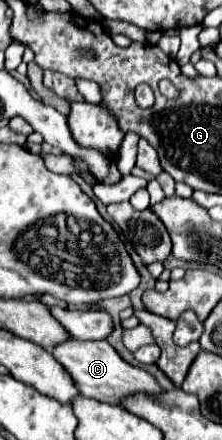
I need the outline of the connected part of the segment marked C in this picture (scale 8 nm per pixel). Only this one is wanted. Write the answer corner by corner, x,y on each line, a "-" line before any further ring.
69,338
69,342
61,342
61,346
55,346
51,350
51,354
65,368
65,372
71,376
77,390
87,398
95,398
99,402
109,402
109,404
119,404
119,400
127,394
161,392
161,386
157,384
157,380
149,372
127,364
107,340
81,342
81,340

